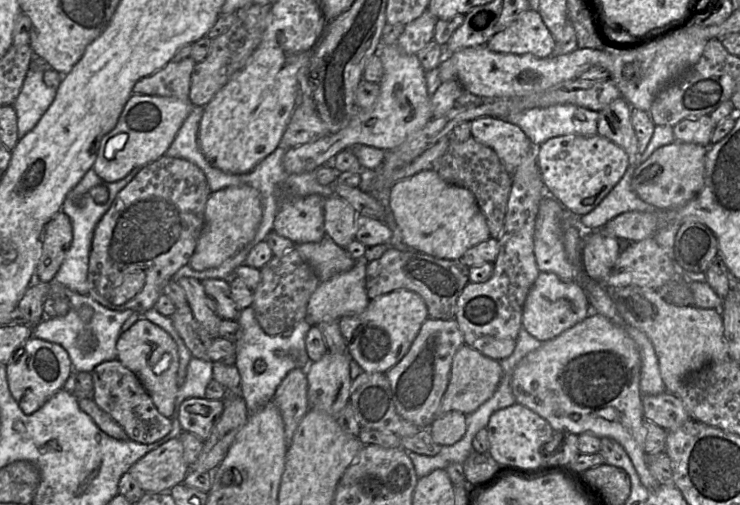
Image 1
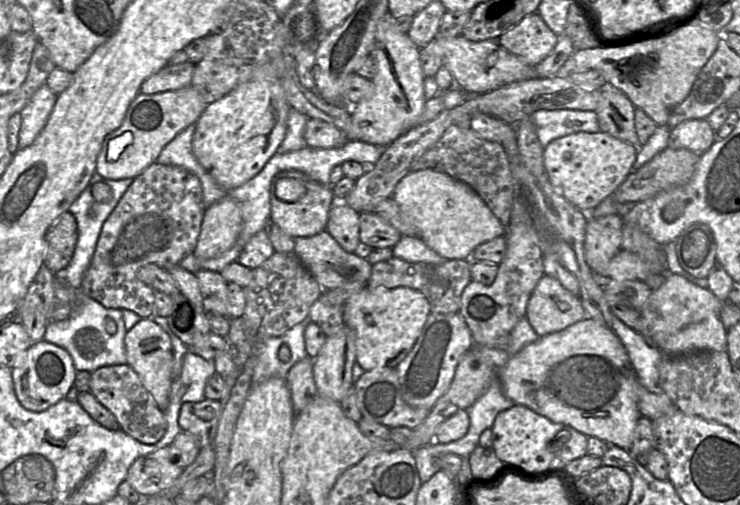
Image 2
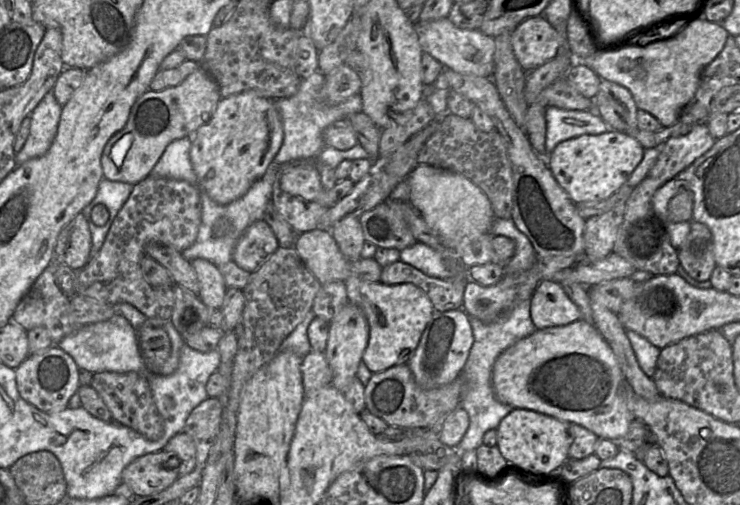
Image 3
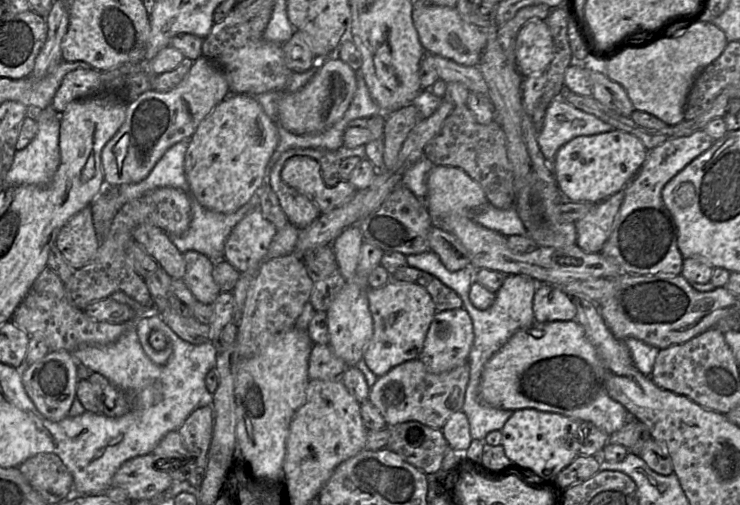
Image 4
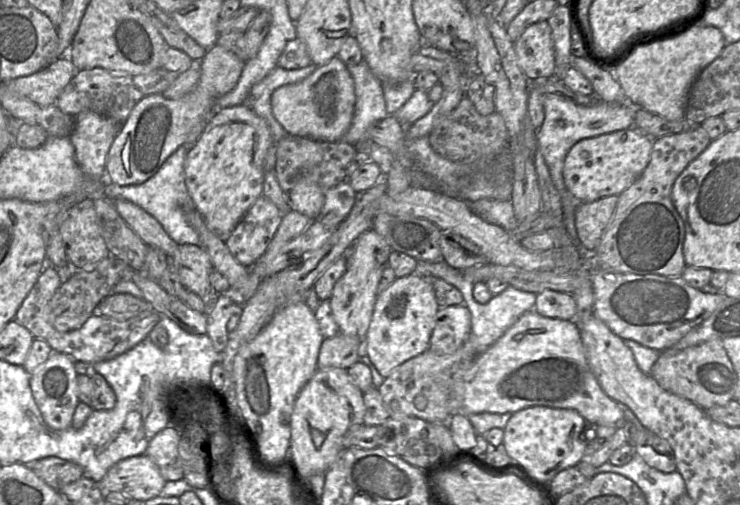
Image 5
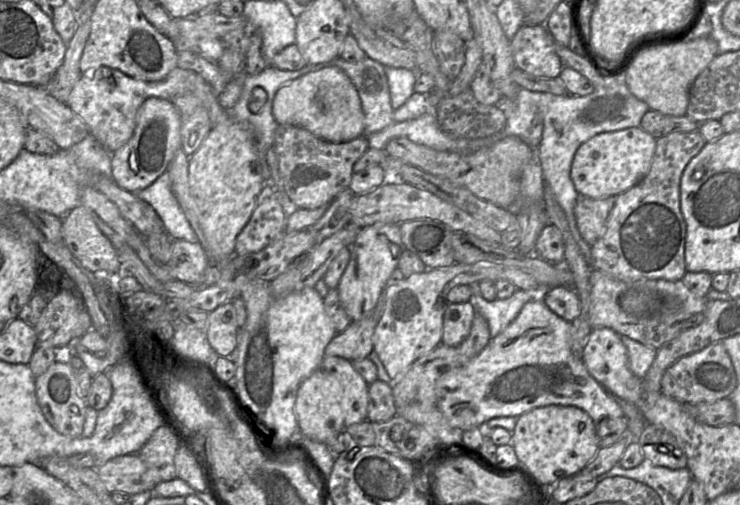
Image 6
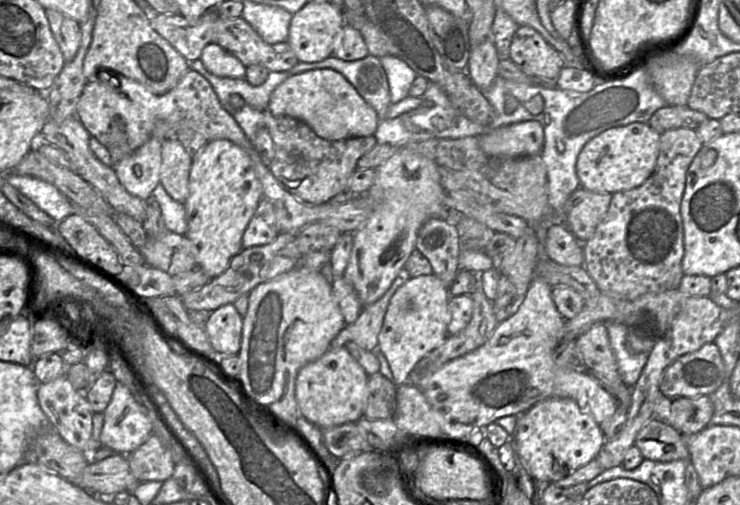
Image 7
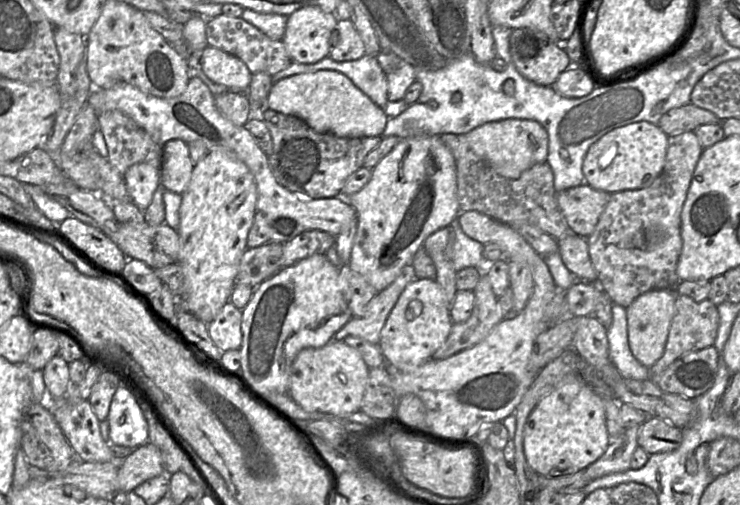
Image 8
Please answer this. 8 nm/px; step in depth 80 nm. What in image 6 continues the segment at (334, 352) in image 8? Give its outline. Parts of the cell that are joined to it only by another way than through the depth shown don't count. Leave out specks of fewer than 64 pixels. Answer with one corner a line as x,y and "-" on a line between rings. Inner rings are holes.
325,356
317,369
298,388
295,414
299,432
313,441
333,445
345,428
367,418
368,385
350,360
338,356

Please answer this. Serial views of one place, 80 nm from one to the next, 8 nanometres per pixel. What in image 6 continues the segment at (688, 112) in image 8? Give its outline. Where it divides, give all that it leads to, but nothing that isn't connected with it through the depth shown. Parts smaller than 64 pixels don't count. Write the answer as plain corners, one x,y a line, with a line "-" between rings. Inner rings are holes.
649,109
643,115
639,127
658,139
673,132
694,132
699,126
699,123
686,115
674,117

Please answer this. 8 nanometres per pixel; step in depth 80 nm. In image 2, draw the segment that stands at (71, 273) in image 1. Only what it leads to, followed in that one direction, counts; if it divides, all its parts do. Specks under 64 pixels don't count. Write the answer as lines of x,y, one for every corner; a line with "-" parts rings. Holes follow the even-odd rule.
97,171
93,174
89,185
83,190
79,197
70,206
70,212
76,219
78,225
78,241
75,247
73,257
68,266
56,273
58,279
63,279
66,284
75,289
80,289
83,278
91,264
94,252
96,250
97,242
102,230
102,226
110,214
113,212
120,199
130,187
134,179
126,178
123,180
111,180
102,177
-
96,183
107,184
111,188
111,198
105,203
97,202
92,195
92,185

